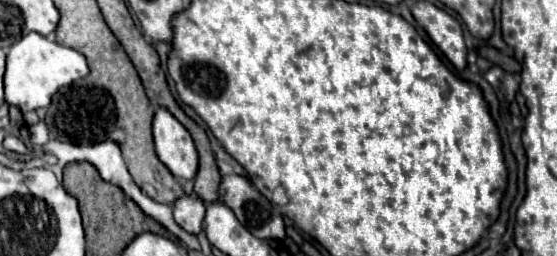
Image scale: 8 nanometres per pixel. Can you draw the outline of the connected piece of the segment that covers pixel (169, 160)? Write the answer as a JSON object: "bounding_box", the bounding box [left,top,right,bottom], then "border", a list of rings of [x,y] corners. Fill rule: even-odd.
{"bounding_box":[153,107,199,179],"border":[[[157,107],[155,111],[153,137],[157,155],[167,165],[167,169],[177,179],[193,179],[199,167],[193,139],[165,107]]]}

